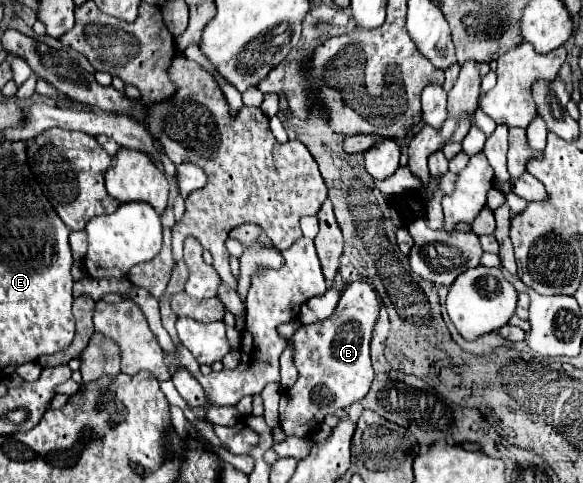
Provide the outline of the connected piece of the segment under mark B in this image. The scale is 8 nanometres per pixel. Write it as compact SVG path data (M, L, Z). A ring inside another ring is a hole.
M355 281L345 287L339 303L337 303L335 313L329 319L325 319L321 323L313 323L313 325L301 325L294 333L293 359L295 359L295 367L299 371L299 379L291 389L283 391L279 403L280 420L286 423L286 428L283 428L283 431L285 433L296 431L296 434L295 432L286 433L287 436L309 437L309 435L313 435L313 431L323 423L325 415L335 415L335 413L343 411L345 407L349 407L351 403L361 401L367 395L371 381L373 381L369 343L371 343L373 323L377 321L377 315L379 315L377 293L373 291L373 287L369 283Z

